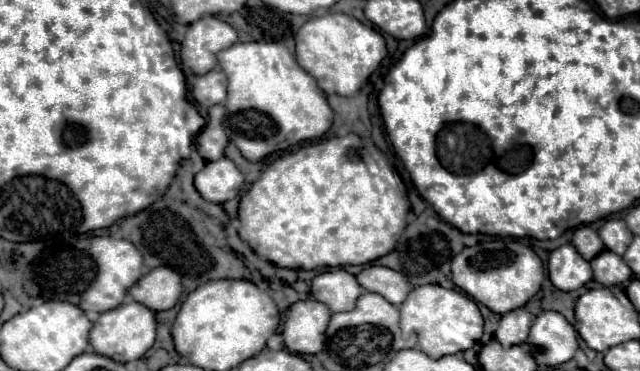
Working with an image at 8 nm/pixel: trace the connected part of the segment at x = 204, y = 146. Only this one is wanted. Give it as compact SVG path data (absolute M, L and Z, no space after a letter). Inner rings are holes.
M215 105L209 109L209 121L207 125L201 129L199 137L197 137L197 153L205 159L205 161L217 161L219 157L223 157L223 151L229 143L223 127L221 127L221 119L225 115L225 107L223 105Z

